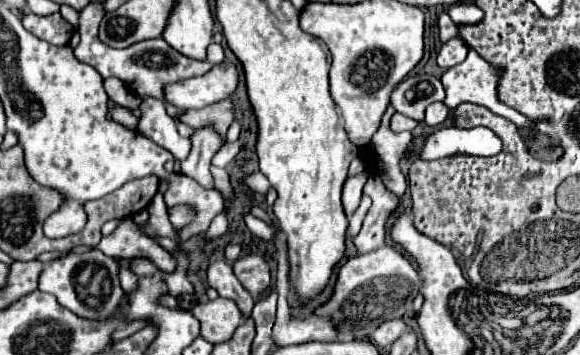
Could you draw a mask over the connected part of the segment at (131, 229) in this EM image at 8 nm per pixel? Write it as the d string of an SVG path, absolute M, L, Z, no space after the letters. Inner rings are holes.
M130 218L110 236L104 236L96 248L114 258L146 258L160 272L174 272L174 256L170 256L170 252L156 244L150 236L140 232Z

